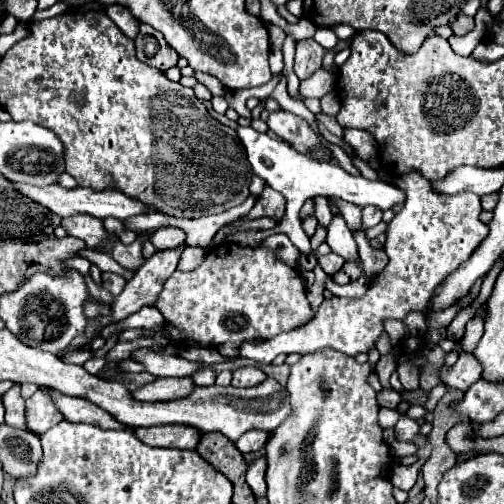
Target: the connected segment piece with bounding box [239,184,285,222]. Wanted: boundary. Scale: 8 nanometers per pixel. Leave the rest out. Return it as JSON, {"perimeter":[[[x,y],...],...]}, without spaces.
{"perimeter":[[[265,184],[265,190],[263,190],[263,194],[261,194],[259,200],[261,202],[257,202],[249,214],[239,218],[239,222],[253,220],[253,218],[259,218],[259,216],[271,216],[271,218],[279,220],[283,216],[285,198],[279,192],[275,192],[275,190],[269,188],[267,184]]]}

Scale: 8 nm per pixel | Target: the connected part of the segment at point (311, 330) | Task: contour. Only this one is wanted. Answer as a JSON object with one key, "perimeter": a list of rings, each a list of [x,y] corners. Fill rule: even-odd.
{"perimeter":[[[419,170],[395,176],[393,182],[407,190],[407,204],[395,214],[387,230],[385,252],[389,264],[385,270],[369,282],[369,290],[363,298],[339,298],[333,296],[325,300],[311,324],[271,338],[271,342],[239,346],[239,356],[257,360],[261,364],[271,364],[279,354],[311,354],[323,348],[333,348],[355,356],[357,352],[369,352],[379,334],[383,332],[383,320],[395,318],[403,320],[411,310],[425,310],[437,282],[443,282],[461,262],[465,262],[475,246],[485,238],[487,224],[481,222],[481,200],[477,194],[455,194],[455,198],[443,198],[441,194],[431,194],[429,182]]]}

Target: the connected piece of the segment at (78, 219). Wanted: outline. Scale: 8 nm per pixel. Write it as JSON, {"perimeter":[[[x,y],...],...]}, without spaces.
{"perimeter":[[[75,214],[71,218],[63,218],[61,226],[67,230],[69,236],[85,240],[89,248],[99,246],[101,240],[107,236],[107,232],[103,228],[103,222],[99,218],[87,216],[87,214]]]}

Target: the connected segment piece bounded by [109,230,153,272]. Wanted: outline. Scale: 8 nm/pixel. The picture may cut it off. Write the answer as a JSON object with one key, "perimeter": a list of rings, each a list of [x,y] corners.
{"perimeter":[[[151,230],[143,232],[131,246],[125,246],[125,244],[117,242],[109,254],[111,254],[111,256],[113,256],[125,270],[137,272],[137,270],[143,266],[143,262],[145,262],[143,254],[141,254],[141,250],[143,250],[143,242],[145,242],[151,234],[153,234]]]}

